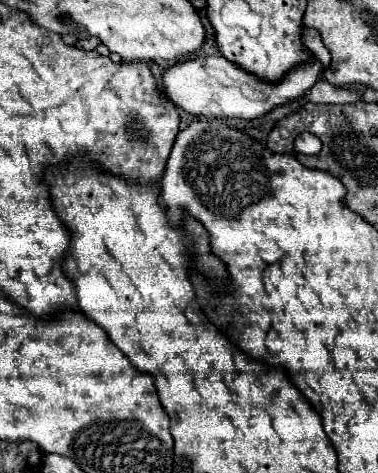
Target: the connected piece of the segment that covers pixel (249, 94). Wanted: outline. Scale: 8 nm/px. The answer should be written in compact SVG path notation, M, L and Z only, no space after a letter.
M222 55L194 57L186 61L176 61L162 69L164 93L172 97L172 103L178 109L184 109L190 115L202 115L206 119L256 119L266 115L278 105L284 105L292 99L300 99L320 77L320 63L308 63L292 69L278 85L264 83L254 75L242 71L238 65L230 63Z

